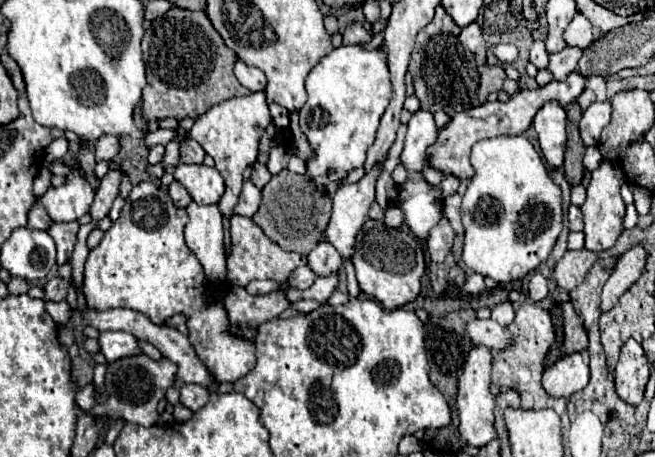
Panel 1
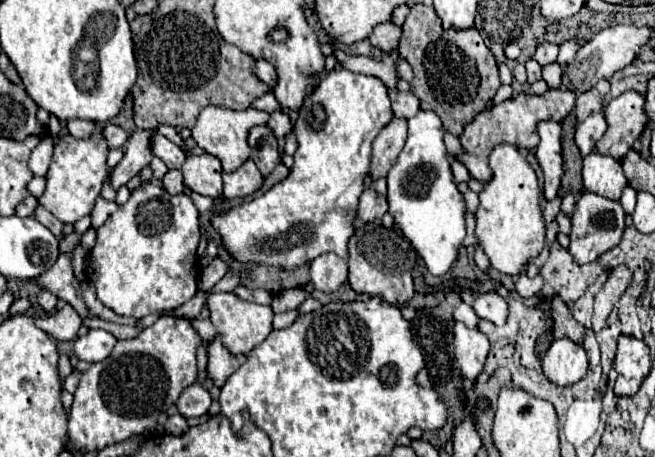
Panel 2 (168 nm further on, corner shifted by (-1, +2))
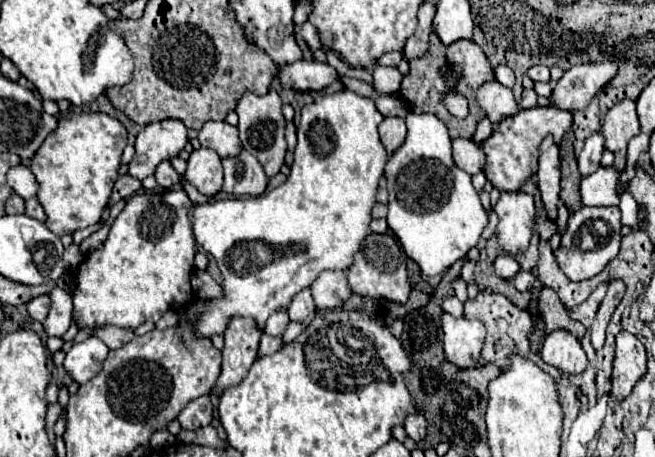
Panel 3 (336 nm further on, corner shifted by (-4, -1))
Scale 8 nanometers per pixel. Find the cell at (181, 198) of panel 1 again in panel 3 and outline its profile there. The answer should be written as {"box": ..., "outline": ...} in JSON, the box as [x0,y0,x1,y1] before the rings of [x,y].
{"box":[154,161,180,189],"outline":[[[162,161],[162,163],[156,167],[154,177],[156,177],[156,183],[158,183],[160,187],[164,187],[164,189],[170,189],[170,187],[174,187],[174,185],[180,181],[180,177],[178,177],[178,173],[174,171],[174,167],[170,165],[170,161]]]}

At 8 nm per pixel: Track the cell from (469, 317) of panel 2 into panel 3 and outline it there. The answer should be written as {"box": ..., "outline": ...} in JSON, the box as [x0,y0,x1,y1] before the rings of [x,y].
{"box":[442,297,464,317],"outline":[[[446,297],[446,299],[442,301],[442,309],[444,309],[446,313],[454,315],[454,317],[462,317],[462,315],[464,315],[464,313],[462,313],[462,303],[460,303],[456,297]]]}

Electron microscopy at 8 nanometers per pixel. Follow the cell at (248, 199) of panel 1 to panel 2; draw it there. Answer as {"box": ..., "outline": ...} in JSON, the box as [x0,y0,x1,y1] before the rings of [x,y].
{"box":[223,160,263,200],"outline":[[[247,160],[239,170],[223,174],[223,196],[227,200],[245,198],[263,186],[263,176],[259,174],[253,160]]]}

